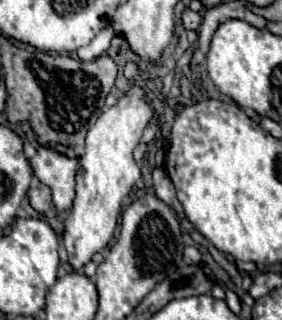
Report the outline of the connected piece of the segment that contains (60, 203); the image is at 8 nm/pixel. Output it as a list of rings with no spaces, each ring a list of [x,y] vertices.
[[[39,147],[29,163],[39,181],[51,187],[57,211],[71,209],[75,199],[75,173],[79,169],[79,161],[69,159],[49,147]]]

